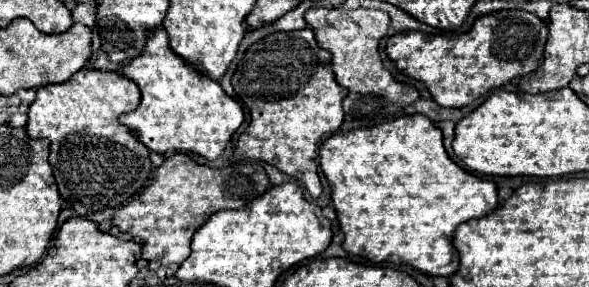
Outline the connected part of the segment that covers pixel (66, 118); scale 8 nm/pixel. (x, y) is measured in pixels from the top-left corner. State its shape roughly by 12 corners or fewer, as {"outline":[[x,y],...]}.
{"outline":[[118,72],[36,90],[26,132],[50,140],[78,216],[122,208],[152,176],[118,116],[140,104]]}

